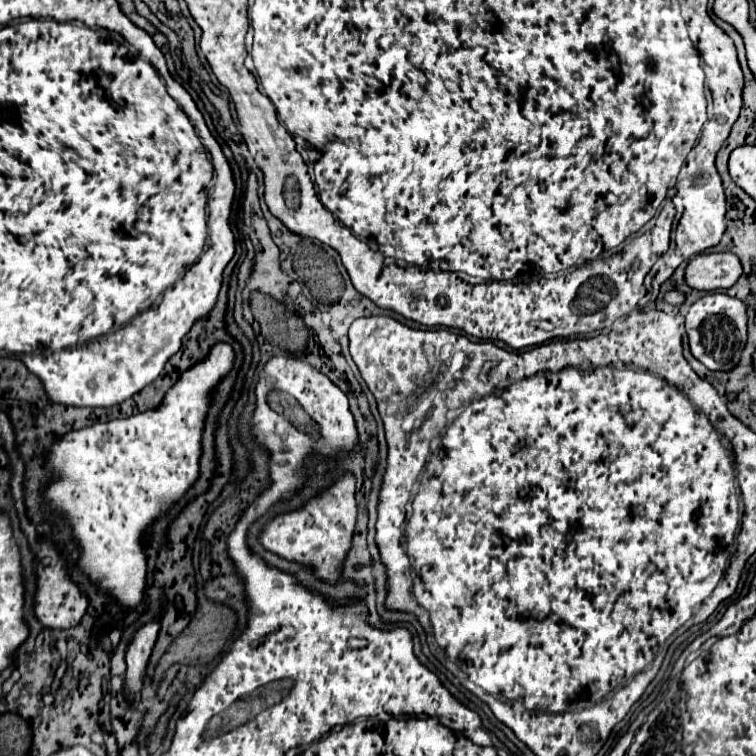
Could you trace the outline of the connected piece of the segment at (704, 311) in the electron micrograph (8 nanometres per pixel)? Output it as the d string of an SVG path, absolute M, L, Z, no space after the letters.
M709 294L691 304L685 318L685 328L691 354L701 364L705 364L709 370L731 370L739 362L741 350L747 340L747 308L741 300L727 294Z

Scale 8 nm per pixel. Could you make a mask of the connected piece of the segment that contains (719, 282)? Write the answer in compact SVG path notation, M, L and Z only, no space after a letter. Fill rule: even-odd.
M731 252L697 254L685 268L685 282L695 290L725 290L741 276L743 268Z

